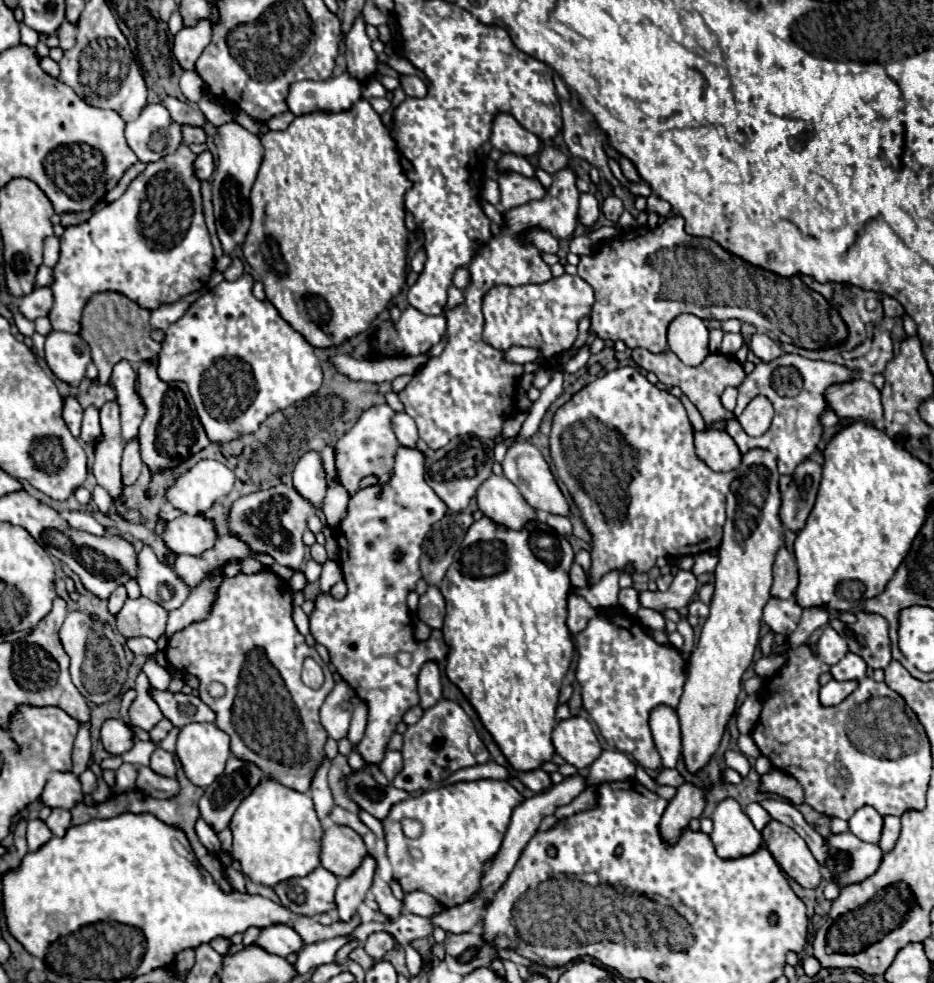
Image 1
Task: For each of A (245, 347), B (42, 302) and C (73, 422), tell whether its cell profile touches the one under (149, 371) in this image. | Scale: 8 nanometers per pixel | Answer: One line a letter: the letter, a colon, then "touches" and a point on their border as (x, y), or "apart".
A: touches (199, 419)
B: apart
C: apart

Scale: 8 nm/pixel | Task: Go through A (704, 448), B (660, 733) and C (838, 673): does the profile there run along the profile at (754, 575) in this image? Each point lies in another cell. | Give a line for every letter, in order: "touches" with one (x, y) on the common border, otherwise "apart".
A: touches (740, 460)
B: touches (680, 731)
C: apart

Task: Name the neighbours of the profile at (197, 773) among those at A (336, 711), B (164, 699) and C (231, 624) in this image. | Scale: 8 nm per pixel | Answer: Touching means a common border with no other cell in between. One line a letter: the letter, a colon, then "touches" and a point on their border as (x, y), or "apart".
A: apart
B: touches (198, 722)
C: touches (227, 735)

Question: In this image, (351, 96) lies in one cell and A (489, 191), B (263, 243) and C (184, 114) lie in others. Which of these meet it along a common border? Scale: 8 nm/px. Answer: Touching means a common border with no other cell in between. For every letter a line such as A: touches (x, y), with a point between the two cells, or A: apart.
A: apart
B: touches (327, 110)
C: apart

